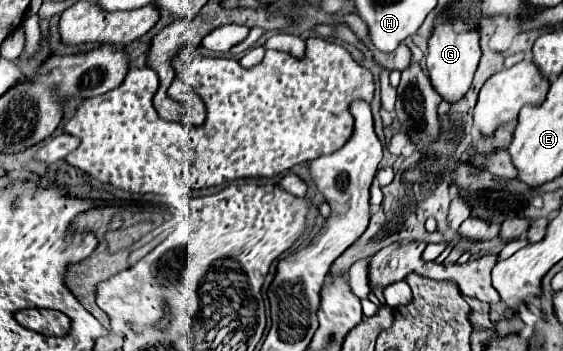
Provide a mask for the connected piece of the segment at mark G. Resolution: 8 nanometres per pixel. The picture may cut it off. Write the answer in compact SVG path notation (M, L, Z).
M438 19L434 33L428 41L428 53L426 53L426 67L428 77L432 81L432 87L440 93L440 97L448 103L456 103L462 99L470 87L480 61L480 45L478 45L478 33L472 27L466 27L462 33L454 33L452 23L446 19Z

